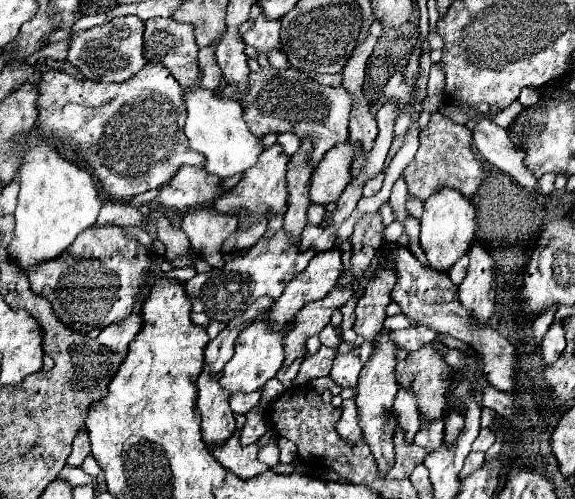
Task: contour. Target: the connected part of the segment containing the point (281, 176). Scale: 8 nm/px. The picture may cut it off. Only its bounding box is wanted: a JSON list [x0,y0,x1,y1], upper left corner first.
[214,144,290,226]

